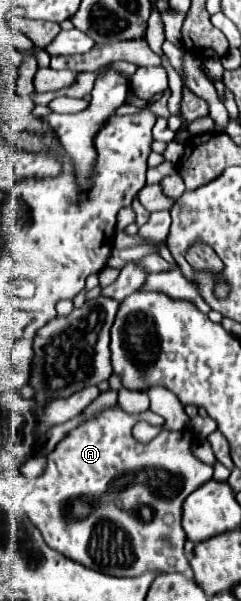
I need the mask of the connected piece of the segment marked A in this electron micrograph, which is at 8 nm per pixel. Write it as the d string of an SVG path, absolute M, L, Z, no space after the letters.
M116 403L70 431L48 455L44 473L32 481L24 511L52 549L90 569L98 569L98 573L110 573L112 577L138 577L146 571L188 573L190 565L184 555L186 533L180 525L182 503L192 491L212 479L214 469L192 453L192 429L188 429L188 437L186 431L162 429L150 443L138 443L132 437L132 427L138 421L156 427L164 425L164 419L154 411L126 413Z

